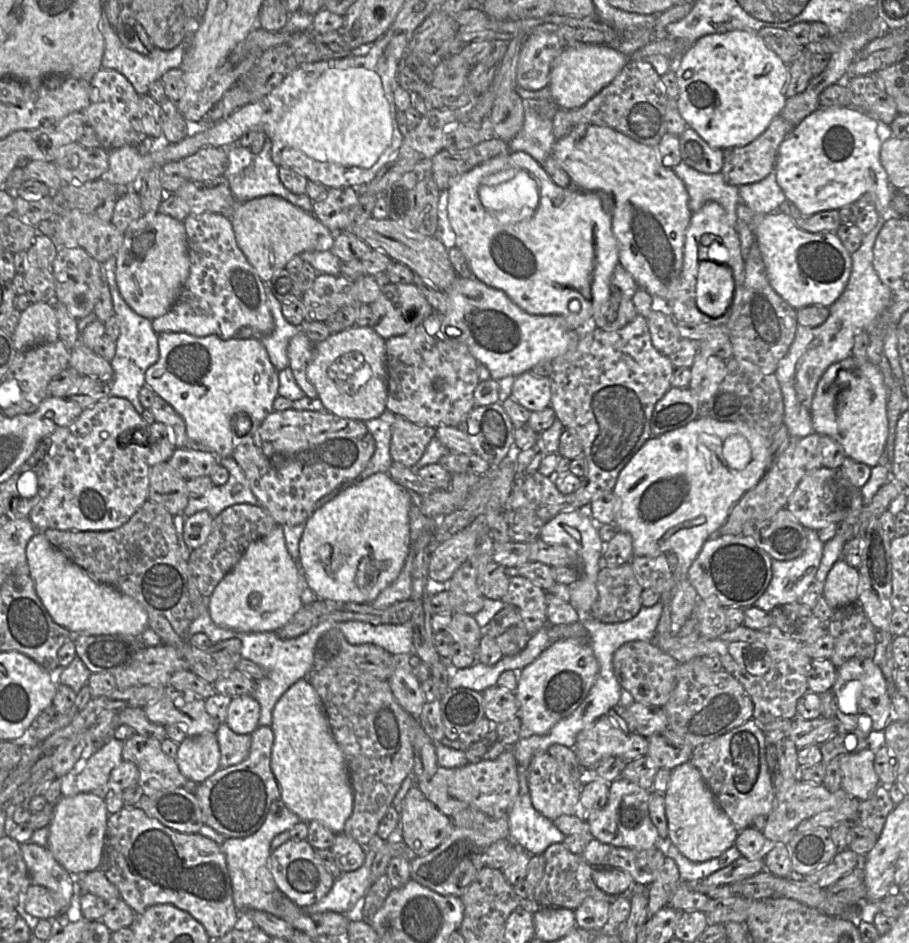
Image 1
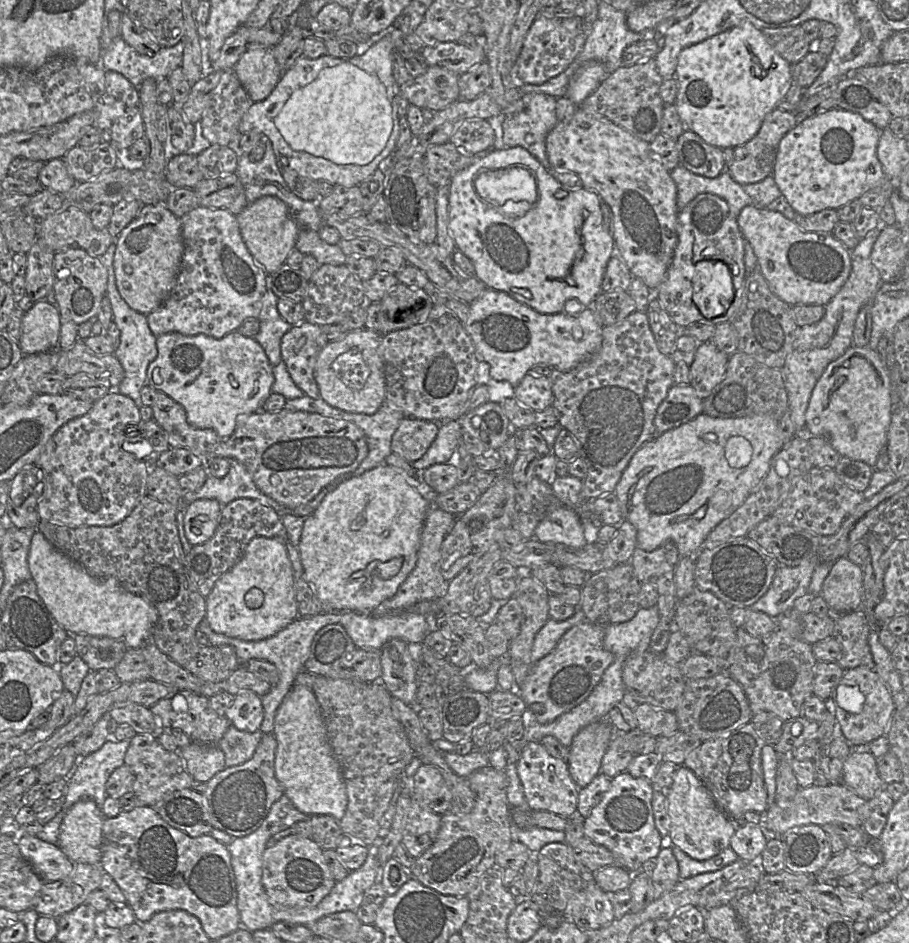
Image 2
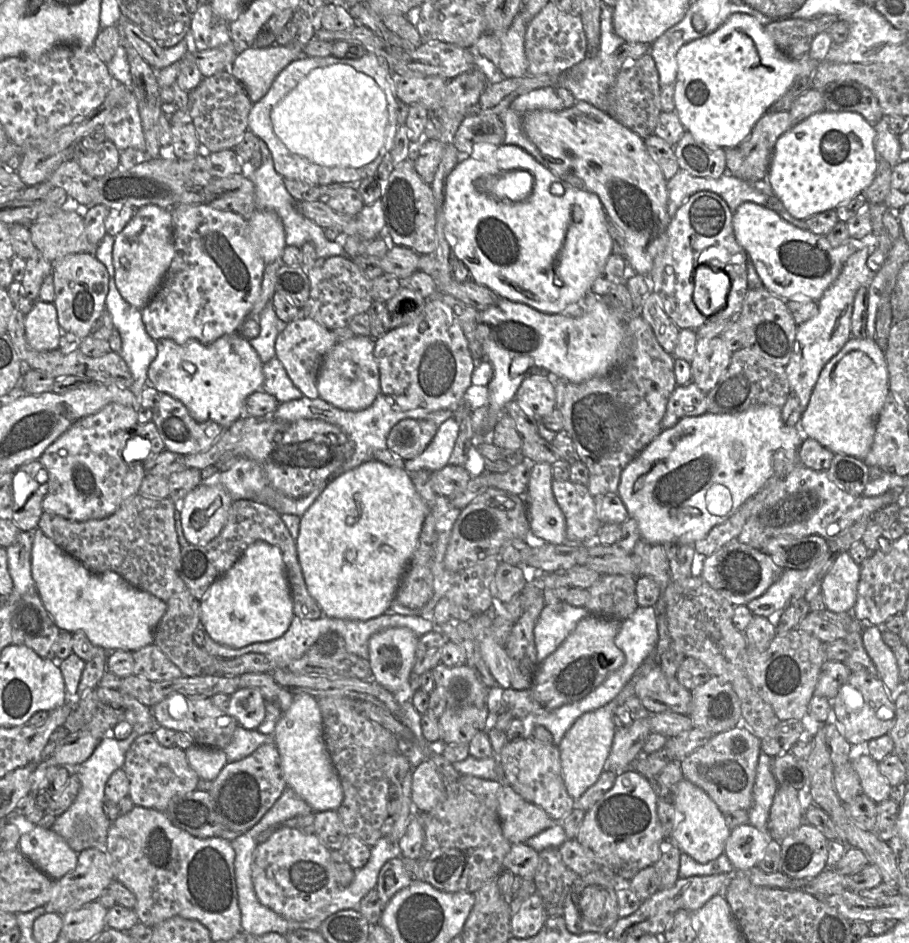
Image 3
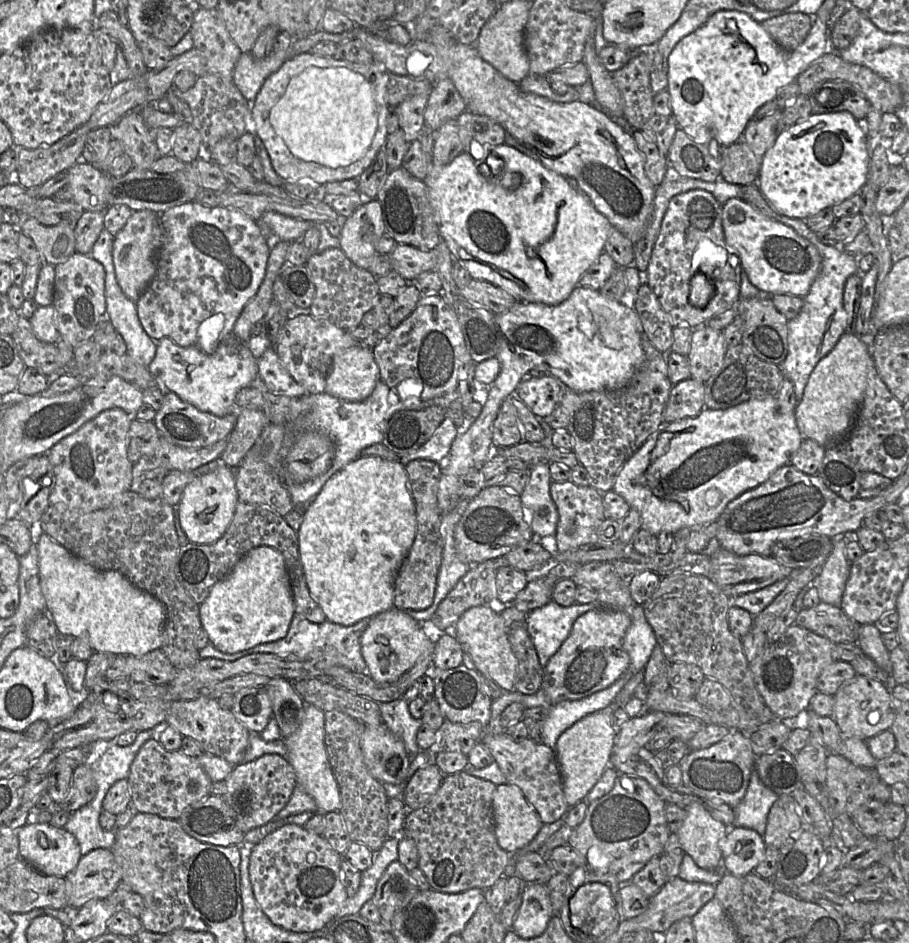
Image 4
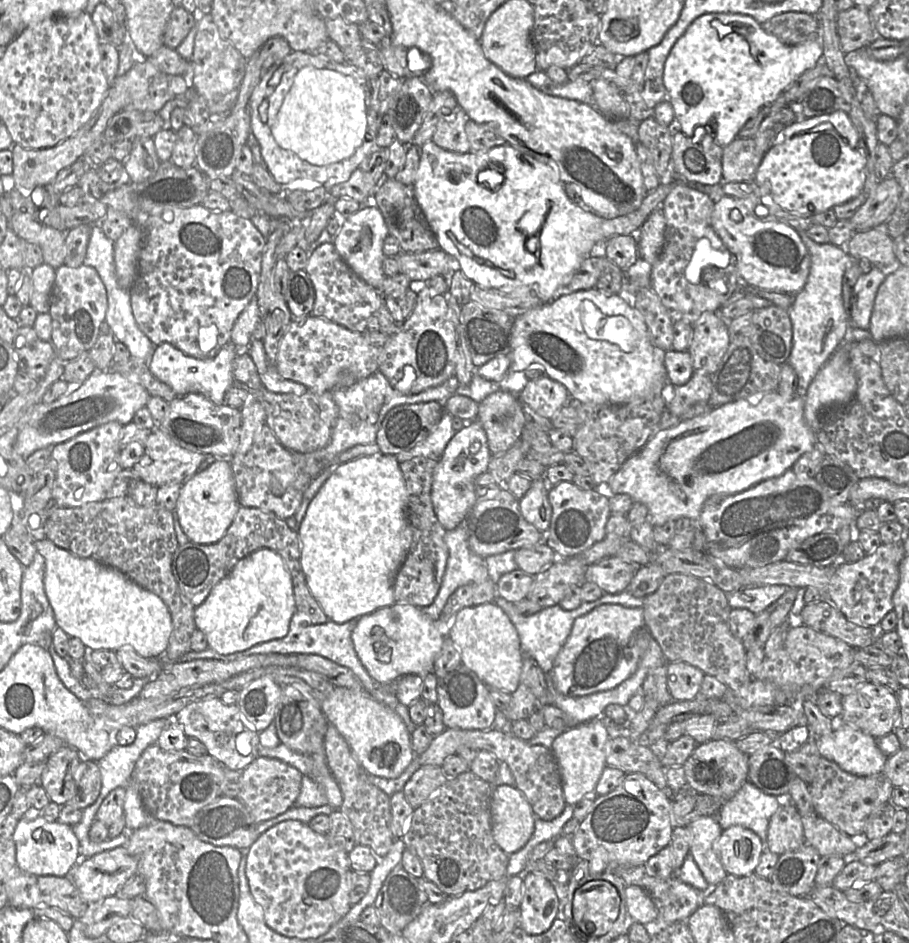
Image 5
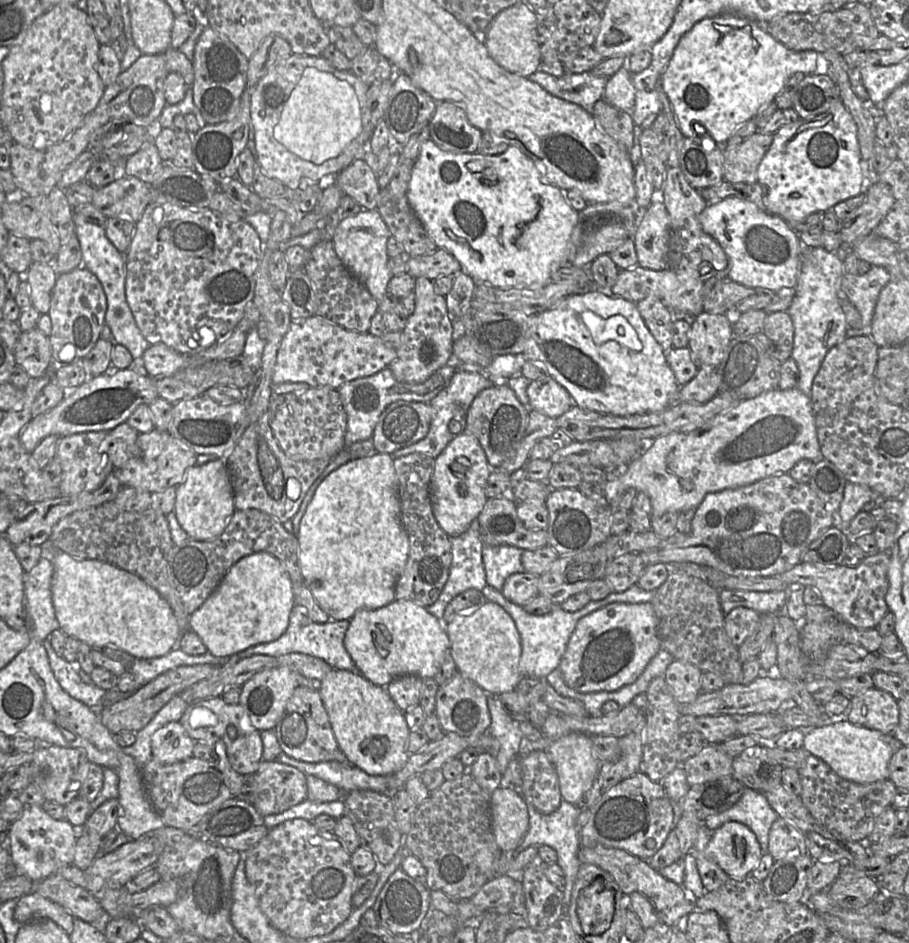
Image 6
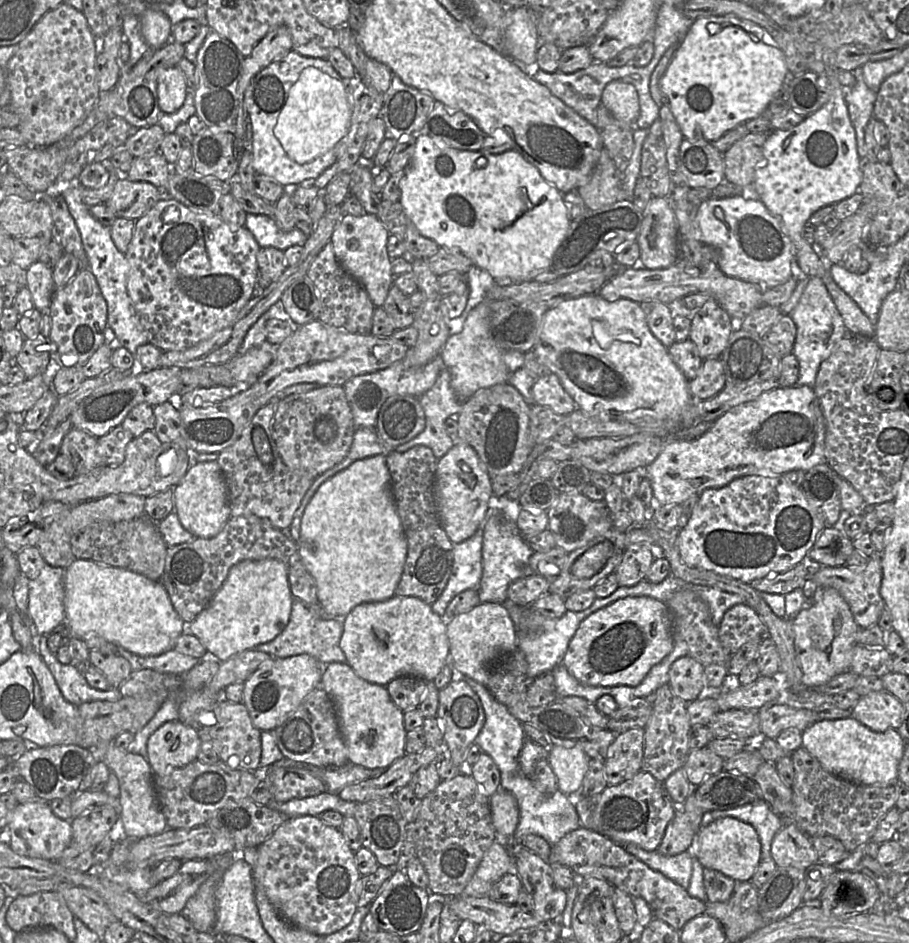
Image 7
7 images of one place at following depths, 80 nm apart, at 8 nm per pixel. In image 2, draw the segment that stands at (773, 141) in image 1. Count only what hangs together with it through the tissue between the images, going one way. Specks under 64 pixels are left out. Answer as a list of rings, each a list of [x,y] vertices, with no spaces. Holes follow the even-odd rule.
[[[774,109],[766,115],[758,133],[747,143],[734,148],[733,162],[725,169],[741,185],[757,183],[772,175],[781,139],[797,125],[795,113]]]

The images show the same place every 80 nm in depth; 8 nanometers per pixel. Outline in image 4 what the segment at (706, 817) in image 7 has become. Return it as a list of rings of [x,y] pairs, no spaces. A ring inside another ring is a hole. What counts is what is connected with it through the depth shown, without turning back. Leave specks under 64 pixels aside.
[[[753,769],[743,799],[734,807],[733,826],[755,830],[764,837],[769,811],[779,795],[765,786]]]

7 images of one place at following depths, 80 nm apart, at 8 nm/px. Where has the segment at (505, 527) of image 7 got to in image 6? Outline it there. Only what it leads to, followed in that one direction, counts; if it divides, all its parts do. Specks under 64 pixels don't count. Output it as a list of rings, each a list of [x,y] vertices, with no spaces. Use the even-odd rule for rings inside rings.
[[[483,545],[482,558],[487,585],[502,590],[505,580],[514,573],[523,573],[523,549],[510,545]]]

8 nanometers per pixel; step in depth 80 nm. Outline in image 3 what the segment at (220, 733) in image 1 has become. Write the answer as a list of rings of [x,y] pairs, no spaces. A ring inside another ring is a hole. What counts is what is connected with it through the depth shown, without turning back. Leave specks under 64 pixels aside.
[[[238,726],[229,745],[223,750],[228,762],[236,762],[246,758],[261,745],[275,743],[275,737],[265,735],[255,730],[248,730]]]

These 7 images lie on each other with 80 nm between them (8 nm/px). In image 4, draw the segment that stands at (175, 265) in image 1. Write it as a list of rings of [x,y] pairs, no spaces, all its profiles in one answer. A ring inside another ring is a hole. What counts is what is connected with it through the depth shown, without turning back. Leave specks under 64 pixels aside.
[[[151,210],[133,212],[124,228],[114,237],[113,262],[116,279],[124,295],[135,303],[157,273],[156,256],[160,245],[159,215]]]

